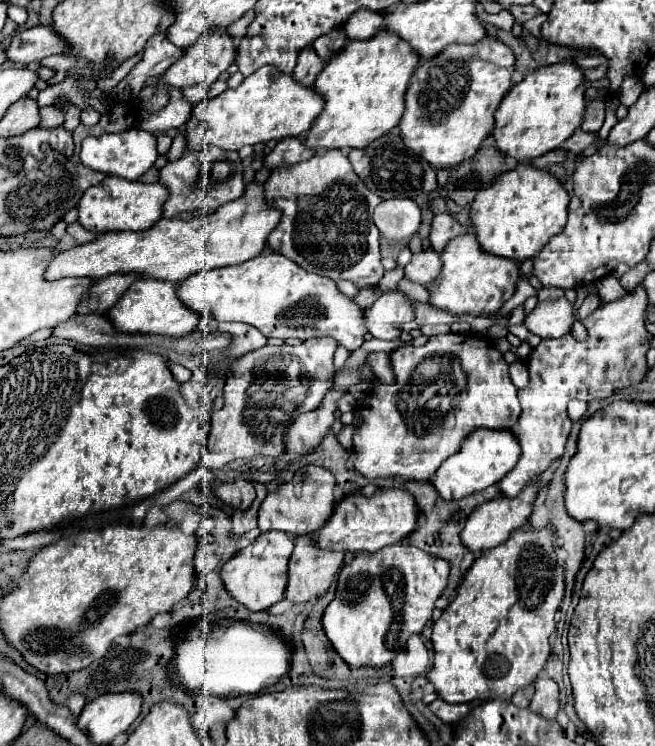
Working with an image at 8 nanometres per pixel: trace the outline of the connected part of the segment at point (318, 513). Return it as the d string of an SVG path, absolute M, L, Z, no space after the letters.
M315 464L303 466L299 472L295 472L295 476L289 482L279 484L277 490L271 490L265 496L259 508L259 530L261 532L283 530L295 536L319 530L333 512L335 502L333 488L335 488L335 476L331 474L331 470Z

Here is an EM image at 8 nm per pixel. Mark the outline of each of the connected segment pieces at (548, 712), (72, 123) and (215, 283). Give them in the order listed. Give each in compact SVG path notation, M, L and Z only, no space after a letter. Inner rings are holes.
M537 678L535 680L535 696L529 706L535 714L543 714L543 718L555 720L559 710L559 688L551 678Z
M71 104L65 108L65 122L63 126L67 130L75 130L79 126L79 110L77 110L77 104Z
M265 252L237 266L213 268L205 272L201 270L183 280L179 284L177 294L185 302L185 306L203 312L217 322L245 322L259 328L267 338L333 338L339 346L345 346L349 352L355 352L365 342L365 334L369 332L365 326L365 310L359 308L353 298L341 294L341 290L331 278L311 274L279 252ZM303 300L311 300L315 304L315 310L319 310L323 316L315 312L313 328L307 324L285 326L287 308L299 306Z

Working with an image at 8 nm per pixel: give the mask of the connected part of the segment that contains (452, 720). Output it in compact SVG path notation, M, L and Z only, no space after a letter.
M437 698L435 702L429 704L429 708L443 720L449 724L457 724L463 718L467 718L471 714L471 710L475 708L475 704L449 704L443 698Z

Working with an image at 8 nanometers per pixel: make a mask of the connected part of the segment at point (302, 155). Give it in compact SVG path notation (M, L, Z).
M293 136L293 138L283 138L277 142L275 150L269 154L267 162L273 164L293 164L293 162L301 162L301 160L309 160L317 150L315 148L309 148L305 146L303 138L299 136Z

